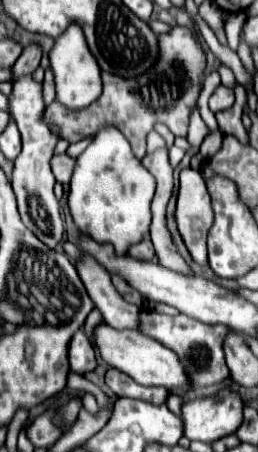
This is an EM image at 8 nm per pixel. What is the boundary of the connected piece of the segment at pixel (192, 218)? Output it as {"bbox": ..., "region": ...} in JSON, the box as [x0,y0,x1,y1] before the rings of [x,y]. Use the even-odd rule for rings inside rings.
{"bbox":[176,168,214,266],"region":[[[184,168],[180,172],[176,226],[192,260],[200,266],[208,264],[206,234],[212,222],[214,222],[214,210],[202,174],[198,170]]]}

